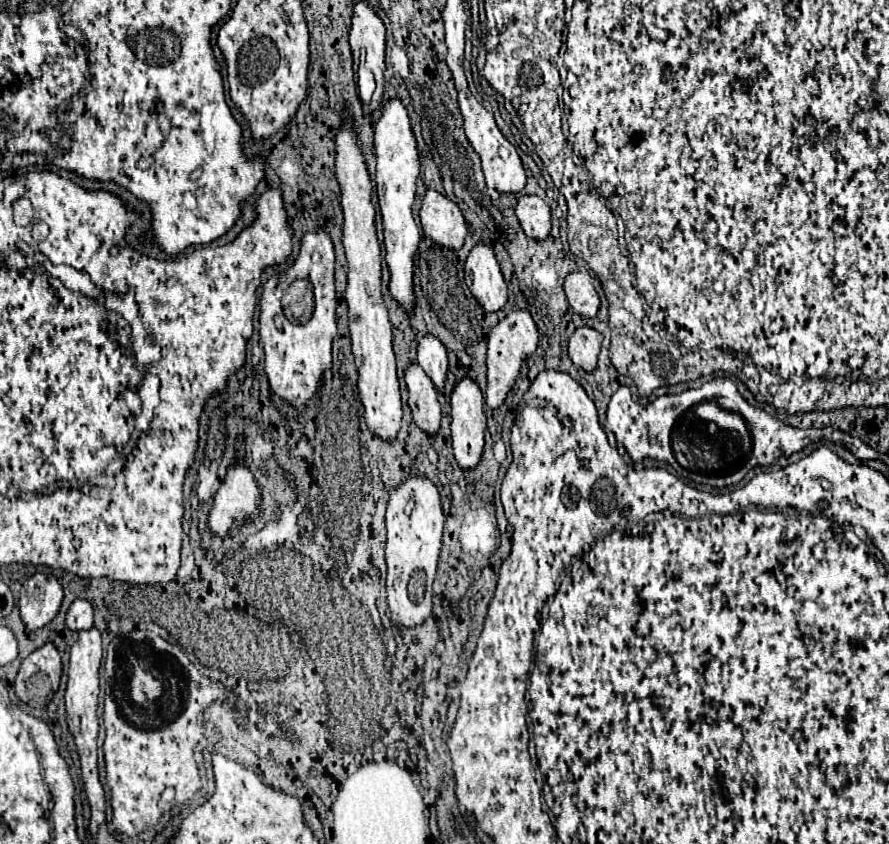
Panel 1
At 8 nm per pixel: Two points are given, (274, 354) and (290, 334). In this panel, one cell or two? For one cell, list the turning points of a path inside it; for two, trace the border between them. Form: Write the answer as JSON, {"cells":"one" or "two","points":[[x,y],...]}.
{"cells":"one","points":[[275,355]]}

